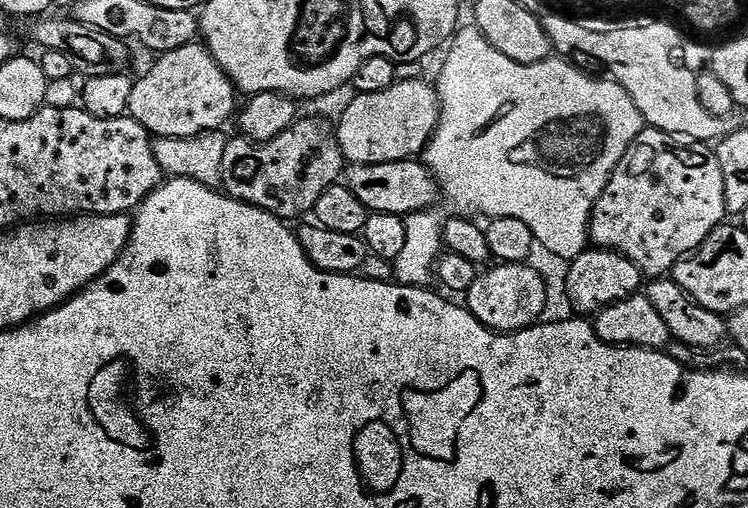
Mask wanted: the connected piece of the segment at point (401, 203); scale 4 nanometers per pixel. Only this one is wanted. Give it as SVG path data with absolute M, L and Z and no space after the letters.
M419 159L395 160L394 162L382 162L381 164L348 164L342 176L343 183L347 184L348 189L362 206L366 206L369 213L394 214L395 216L406 217L415 212L426 212L433 207L432 204L438 200L438 185L436 179L432 177L431 170L427 164Z

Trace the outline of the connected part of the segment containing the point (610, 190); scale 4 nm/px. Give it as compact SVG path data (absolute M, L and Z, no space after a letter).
M645 127L618 162L606 190L602 190L588 223L588 235L595 247L609 248L630 258L645 277L664 278L679 260L699 248L719 224L725 223L728 215L722 166L718 166L715 151L705 141Z

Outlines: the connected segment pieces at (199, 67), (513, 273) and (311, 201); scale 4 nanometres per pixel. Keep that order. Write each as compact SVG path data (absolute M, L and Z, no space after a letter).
M203 43L170 50L157 60L160 61L141 80L133 83L127 111L149 134L162 139L188 139L221 130L231 116L233 119L238 108L238 89Z
M526 262L488 266L477 275L474 286L466 293L466 307L493 332L521 332L532 327L543 317L546 306L546 282L538 270Z
M316 116L310 117L309 120L297 119L285 132L278 134L278 138L265 144L255 144L253 140L247 138L239 139L229 139L225 148L220 180L223 191L236 200L266 210L285 222L293 222L292 220L298 219L299 216L307 217L318 202L318 198L322 198L322 194L326 194L329 186L341 179L346 168L333 121L319 120Z

